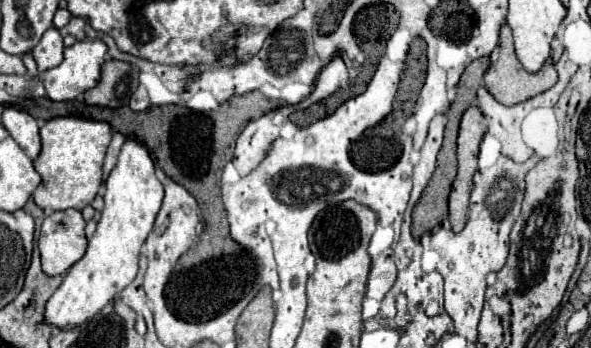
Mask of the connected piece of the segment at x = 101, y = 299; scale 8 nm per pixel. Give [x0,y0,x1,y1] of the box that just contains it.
[45,135,163,329]

